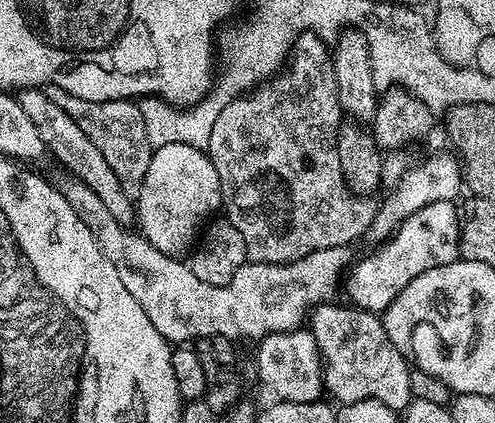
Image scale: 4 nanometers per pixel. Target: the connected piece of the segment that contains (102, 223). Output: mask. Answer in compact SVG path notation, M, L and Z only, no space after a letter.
M73 175L63 178L57 182L58 190L64 199L68 199L84 227L92 231L100 251L108 263L116 267L116 275L120 275L124 288L136 303L140 303L140 307L144 307L144 315L152 319L152 327L156 327L162 338L171 343L193 343L198 337L216 335L261 339L269 333L289 333L299 328L315 307L335 300L334 292L337 289L339 292L340 278L352 264L351 250L341 245L312 251L304 255L304 259L283 265L247 260L228 283L203 283L192 275L185 260L169 257L164 251L152 247L150 240L141 232L119 223L92 187Z

